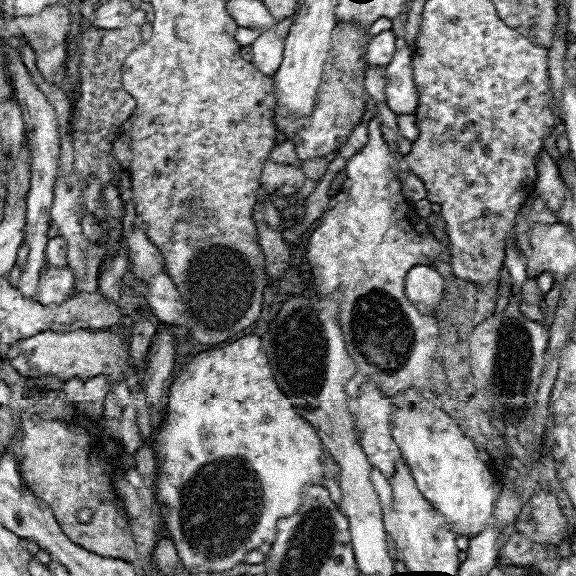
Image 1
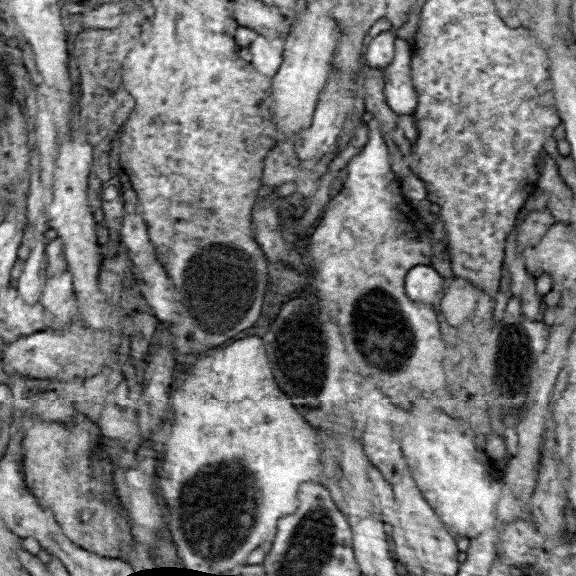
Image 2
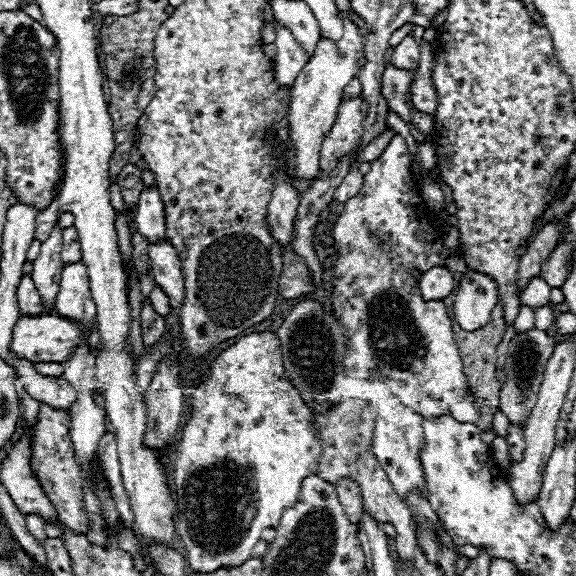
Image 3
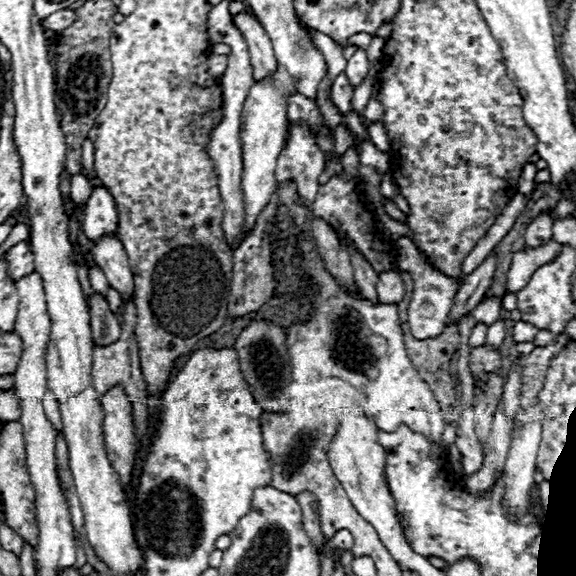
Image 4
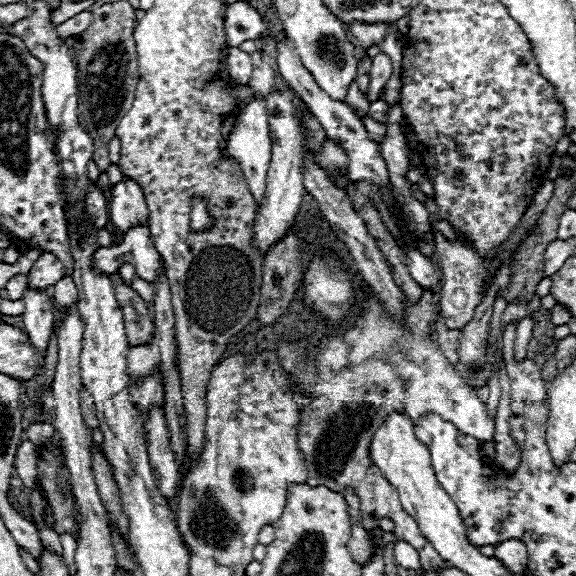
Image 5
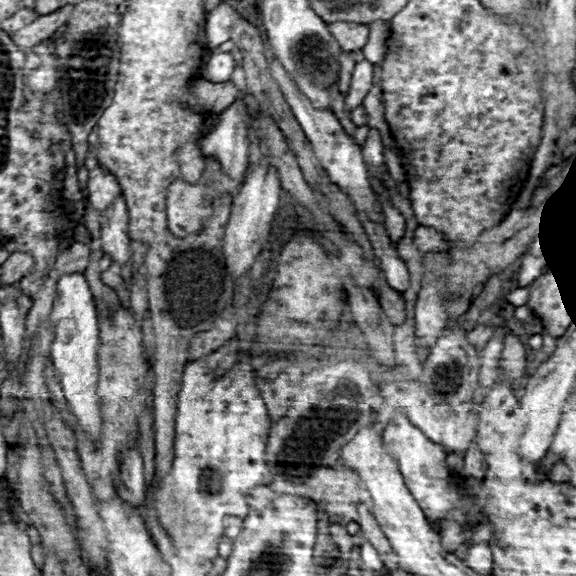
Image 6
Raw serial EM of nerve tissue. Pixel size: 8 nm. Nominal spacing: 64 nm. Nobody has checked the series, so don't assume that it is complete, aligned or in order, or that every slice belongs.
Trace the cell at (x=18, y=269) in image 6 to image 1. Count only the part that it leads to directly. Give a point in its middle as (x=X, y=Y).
(x=57, y=248)

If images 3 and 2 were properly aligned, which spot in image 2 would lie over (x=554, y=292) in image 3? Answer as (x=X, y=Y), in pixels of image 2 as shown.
(x=540, y=284)

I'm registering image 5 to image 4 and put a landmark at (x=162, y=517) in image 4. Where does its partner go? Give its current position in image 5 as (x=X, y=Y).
(x=203, y=515)

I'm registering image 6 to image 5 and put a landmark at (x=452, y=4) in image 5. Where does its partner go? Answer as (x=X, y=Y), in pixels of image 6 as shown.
(x=436, y=10)

